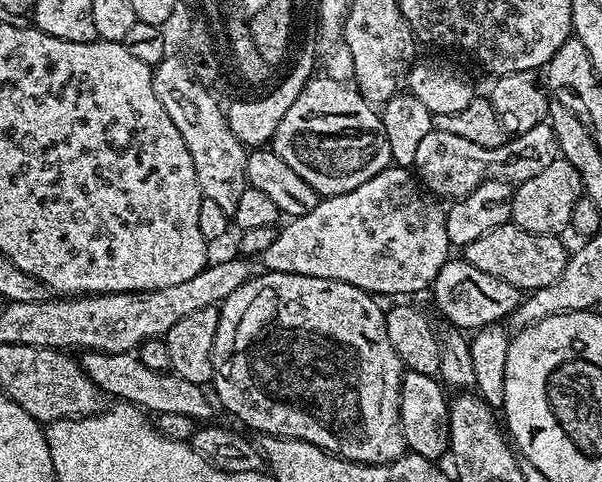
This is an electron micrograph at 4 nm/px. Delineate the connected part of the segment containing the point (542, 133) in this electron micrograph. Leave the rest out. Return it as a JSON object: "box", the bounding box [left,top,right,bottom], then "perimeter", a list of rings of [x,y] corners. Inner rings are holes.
{"box":[413,122,559,201],"perimeter":[[[548,122],[538,124],[530,131],[514,134],[504,140],[501,147],[491,149],[480,147],[461,135],[432,127],[417,146],[413,169],[429,193],[441,199],[447,197],[449,201],[456,201],[467,197],[488,179],[513,185],[533,179],[539,172],[545,171],[550,163],[558,160],[559,156],[556,135]]]}

